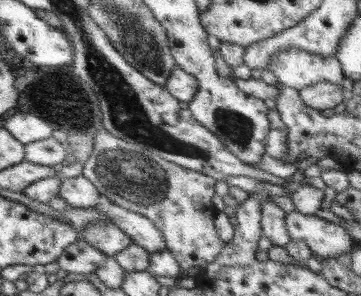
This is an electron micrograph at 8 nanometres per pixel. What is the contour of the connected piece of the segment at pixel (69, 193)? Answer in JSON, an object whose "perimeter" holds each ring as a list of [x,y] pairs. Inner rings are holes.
{"perimeter":[[[83,174],[79,177],[63,177],[63,188],[60,194],[72,207],[95,208],[100,204],[100,189]]]}

